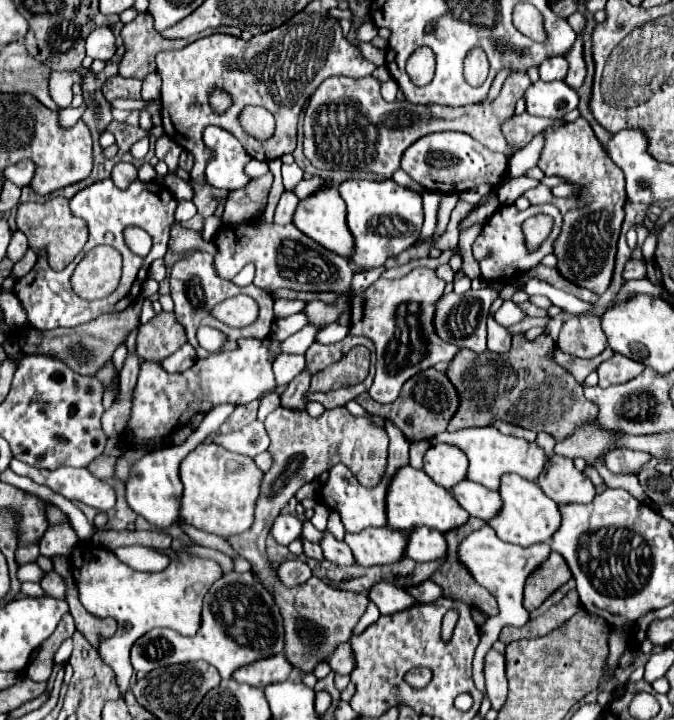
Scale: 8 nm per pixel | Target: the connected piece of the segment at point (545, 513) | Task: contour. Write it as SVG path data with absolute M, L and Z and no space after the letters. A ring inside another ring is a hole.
M505 474L505 476L501 476L499 494L503 500L501 512L497 512L497 516L493 516L493 520L487 520L487 526L491 526L501 540L519 544L523 548L537 544L537 542L551 540L551 536L555 534L555 530L561 524L559 506L549 496L545 496L545 492L535 482L525 480L517 474Z

